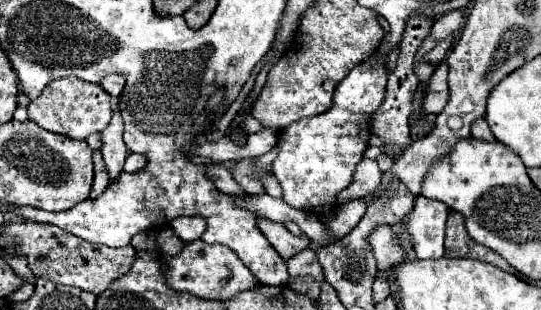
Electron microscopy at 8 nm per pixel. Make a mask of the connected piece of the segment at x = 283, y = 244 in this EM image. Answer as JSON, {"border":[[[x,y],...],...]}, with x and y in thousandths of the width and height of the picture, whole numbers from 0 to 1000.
{"border":[[[477,703],[477,729],[484,742],[484,755],[495,768],[495,781],[510,800],[510,813],[525,832],[525,839],[536,839],[543,819],[558,813],[562,800],[573,794],[573,774],[566,761],[540,761],[525,723],[514,723],[514,716],[499,716],[499,710],[488,710],[488,703]]]}

